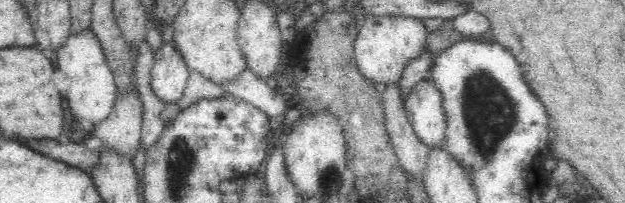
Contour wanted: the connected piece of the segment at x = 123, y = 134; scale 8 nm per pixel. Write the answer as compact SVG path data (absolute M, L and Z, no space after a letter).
M138 91L118 93L109 117L93 127L91 136L98 137L106 149L116 149L133 160L140 146L143 112Z

